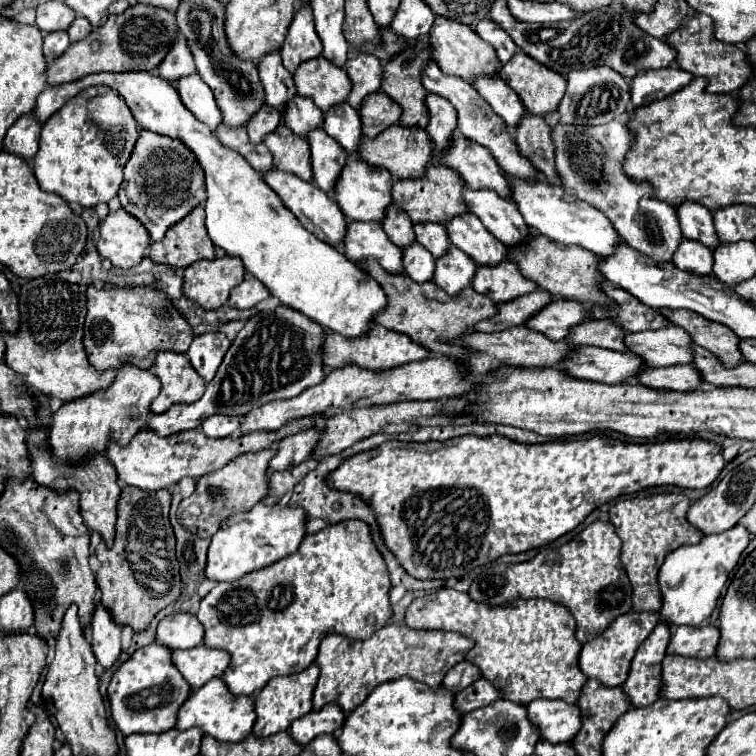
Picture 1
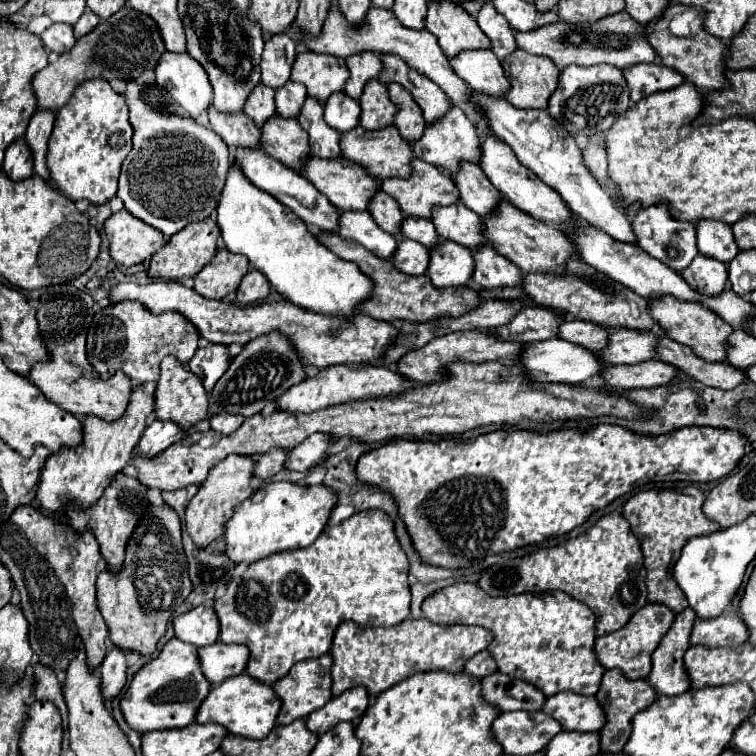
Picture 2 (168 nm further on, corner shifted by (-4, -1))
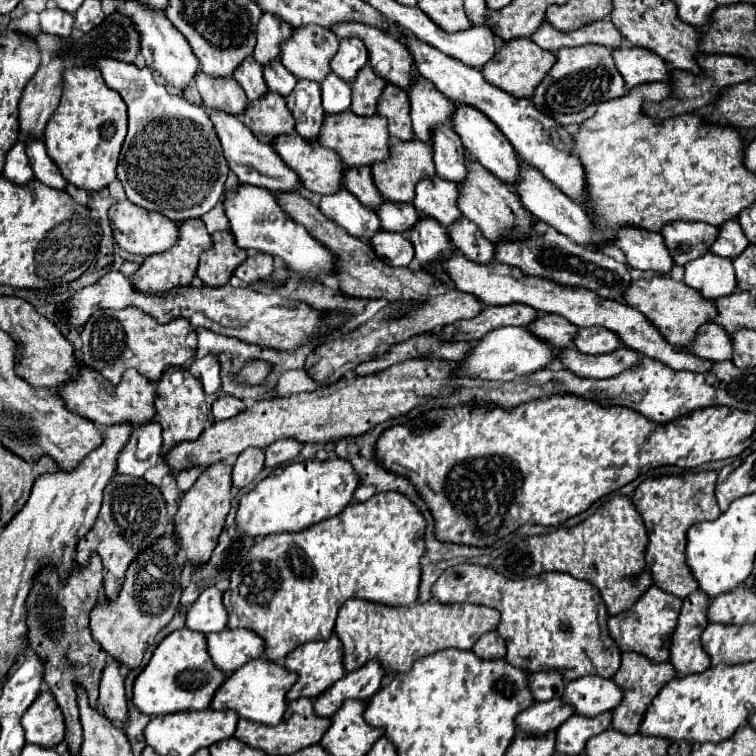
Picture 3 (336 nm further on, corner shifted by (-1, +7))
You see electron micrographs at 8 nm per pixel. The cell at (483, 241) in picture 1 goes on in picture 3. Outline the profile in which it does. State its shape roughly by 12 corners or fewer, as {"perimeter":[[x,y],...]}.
{"perimeter":[[439,176],[415,186],[413,206],[445,228],[461,218],[459,188]]}

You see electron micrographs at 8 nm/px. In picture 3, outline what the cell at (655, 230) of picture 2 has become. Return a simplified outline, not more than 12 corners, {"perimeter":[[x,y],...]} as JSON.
{"perimeter":[[673,222],[661,234],[675,264],[709,252],[719,228]]}

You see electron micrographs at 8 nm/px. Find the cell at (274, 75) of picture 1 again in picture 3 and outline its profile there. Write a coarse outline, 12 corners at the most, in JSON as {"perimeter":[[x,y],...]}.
{"perimeter":[[263,12],[257,24],[253,58],[267,64],[279,58],[279,44],[291,28],[275,14]]}

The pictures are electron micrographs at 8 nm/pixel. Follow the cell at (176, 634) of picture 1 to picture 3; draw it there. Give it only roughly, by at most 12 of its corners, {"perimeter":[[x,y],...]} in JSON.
{"perimeter":[[203,590],[187,612],[187,628],[225,630],[223,592]]}

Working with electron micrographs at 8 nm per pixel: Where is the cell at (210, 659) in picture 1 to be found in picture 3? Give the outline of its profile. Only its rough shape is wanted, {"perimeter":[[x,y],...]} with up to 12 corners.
{"perimeter":[[253,630],[207,634],[209,654],[229,674],[261,658],[265,640]]}

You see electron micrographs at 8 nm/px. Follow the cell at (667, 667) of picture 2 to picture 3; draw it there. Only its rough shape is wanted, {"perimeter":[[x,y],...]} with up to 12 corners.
{"perimeter":[[709,596],[683,600],[671,658],[679,676],[705,672],[711,658],[701,644],[709,624]]}

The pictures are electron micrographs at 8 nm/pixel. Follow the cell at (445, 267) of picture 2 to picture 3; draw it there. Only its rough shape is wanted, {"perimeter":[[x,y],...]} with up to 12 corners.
{"perimeter":[[419,216],[409,232],[421,266],[451,256],[447,230]]}

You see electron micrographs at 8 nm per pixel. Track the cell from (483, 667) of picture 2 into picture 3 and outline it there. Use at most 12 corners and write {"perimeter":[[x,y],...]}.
{"perimeter":[[491,630],[477,640],[481,658],[505,656],[505,640]]}

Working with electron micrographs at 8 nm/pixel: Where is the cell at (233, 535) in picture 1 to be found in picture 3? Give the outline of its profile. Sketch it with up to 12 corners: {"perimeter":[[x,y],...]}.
{"perimeter":[[343,458],[301,460],[241,498],[249,536],[339,514],[359,476]]}

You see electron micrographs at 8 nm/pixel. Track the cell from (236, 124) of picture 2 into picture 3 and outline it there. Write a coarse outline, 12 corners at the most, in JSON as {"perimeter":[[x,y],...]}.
{"perimeter":[[197,72],[193,82],[207,108],[239,116],[247,96],[235,78]]}

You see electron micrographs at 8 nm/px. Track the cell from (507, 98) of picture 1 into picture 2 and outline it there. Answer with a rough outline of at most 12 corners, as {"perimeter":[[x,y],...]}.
{"perimeter":[[462,52],[450,60],[474,90],[504,98],[510,82],[488,52]]}

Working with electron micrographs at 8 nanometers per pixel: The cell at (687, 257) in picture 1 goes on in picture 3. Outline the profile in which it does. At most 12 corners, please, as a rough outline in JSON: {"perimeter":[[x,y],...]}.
{"perimeter":[[707,252],[685,266],[685,284],[707,300],[737,288],[731,260]]}

